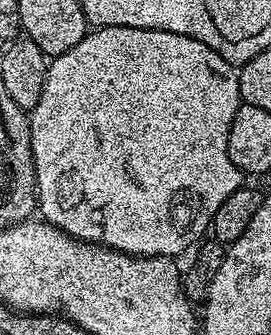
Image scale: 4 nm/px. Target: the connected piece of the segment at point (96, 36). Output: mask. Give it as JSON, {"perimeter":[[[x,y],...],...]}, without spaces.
{"perimeter":[[[101,26],[92,29],[64,55],[50,59],[45,88],[41,88],[41,100],[37,100],[35,107],[29,111],[37,210],[42,221],[61,228],[69,236],[80,238],[83,242],[98,242],[101,246],[126,254],[138,254],[141,258],[175,258],[182,250],[190,251],[210,231],[217,208],[229,200],[234,190],[240,189],[241,172],[229,160],[229,128],[240,105],[238,69],[226,62],[220,54],[213,52],[209,44],[201,44],[201,40],[193,40],[177,32],[149,28]]]}

